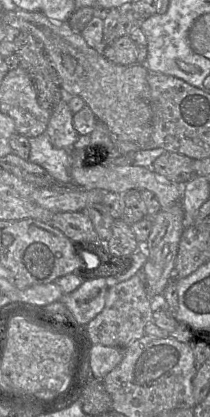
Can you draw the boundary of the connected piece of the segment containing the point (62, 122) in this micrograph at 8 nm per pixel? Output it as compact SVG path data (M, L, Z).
M67 97L62 99L51 111L45 132L55 148L71 151L79 134L73 127L73 113L70 110Z

